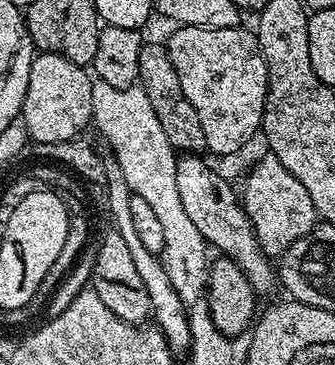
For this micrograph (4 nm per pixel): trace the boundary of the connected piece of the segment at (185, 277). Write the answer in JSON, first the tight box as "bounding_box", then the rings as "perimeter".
{"bounding_box":[91,81,209,292],"perimeter":[[[96,81],[93,85],[93,112],[91,113],[95,128],[99,128],[103,133],[103,138],[107,141],[110,157],[120,164],[121,171],[125,174],[125,181],[131,189],[132,194],[141,196],[148,201],[153,208],[153,213],[159,217],[159,221],[165,231],[165,248],[161,255],[165,272],[169,272],[169,280],[173,288],[180,292],[187,290],[202,291],[207,285],[209,277],[209,257],[207,250],[209,244],[197,232],[193,225],[193,220],[189,220],[189,215],[185,213],[185,207],[181,204],[181,195],[177,193],[177,164],[175,159],[177,151],[171,146],[168,137],[160,121],[157,120],[153,107],[149,104],[149,97],[145,94],[139,84],[126,86],[125,88],[113,88],[113,84]]]}

